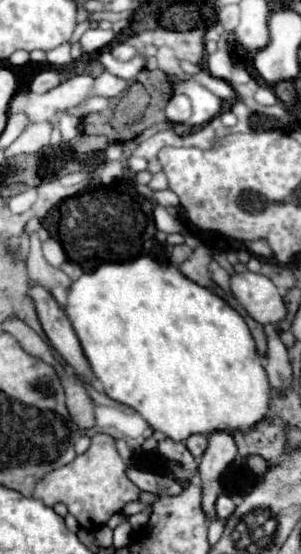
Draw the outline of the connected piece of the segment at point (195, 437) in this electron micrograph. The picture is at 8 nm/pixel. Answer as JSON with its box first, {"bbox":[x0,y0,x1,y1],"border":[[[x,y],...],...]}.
{"bbox":[186,434,208,458],"border":[[[192,434],[188,440],[186,440],[186,446],[188,450],[192,452],[194,458],[200,458],[208,446],[208,438],[204,434]]]}

